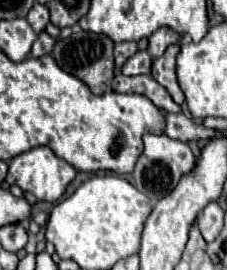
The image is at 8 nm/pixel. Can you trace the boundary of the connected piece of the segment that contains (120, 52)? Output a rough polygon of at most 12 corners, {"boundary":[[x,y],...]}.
{"boundary":[[137,42],[115,44],[115,66],[137,52]]}

